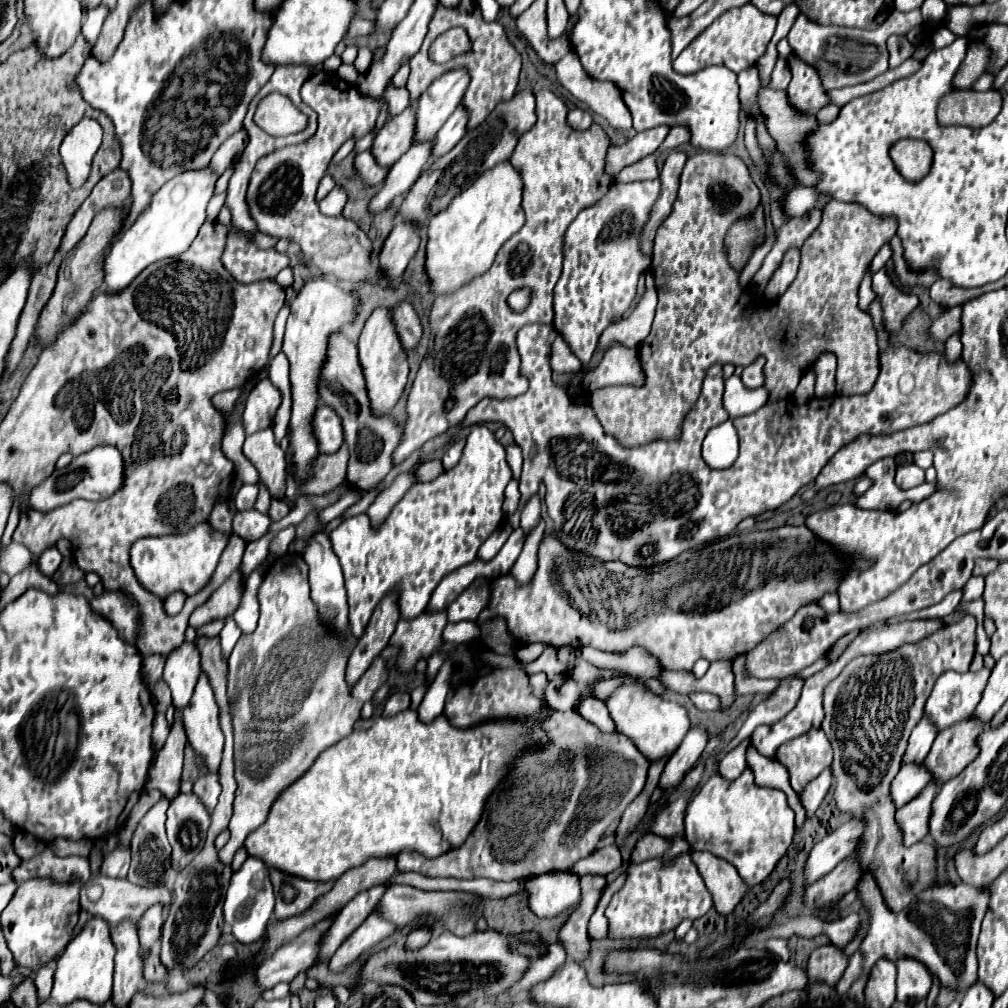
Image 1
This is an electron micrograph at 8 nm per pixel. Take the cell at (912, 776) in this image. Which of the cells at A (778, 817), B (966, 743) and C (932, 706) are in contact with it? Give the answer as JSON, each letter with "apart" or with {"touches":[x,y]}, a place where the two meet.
{"A":"apart","B":{"touches":[928,769]},"C":"apart"}

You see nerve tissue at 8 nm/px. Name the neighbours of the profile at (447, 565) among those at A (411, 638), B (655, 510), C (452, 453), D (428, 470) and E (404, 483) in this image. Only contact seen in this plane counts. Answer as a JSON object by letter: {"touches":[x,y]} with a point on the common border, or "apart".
{"A":{"touches":[413,617]},"B":{"touches":[474,424]},"C":{"touches":[461,453]},"D":{"touches":[430,480]},"E":{"touches":[390,512]}}

